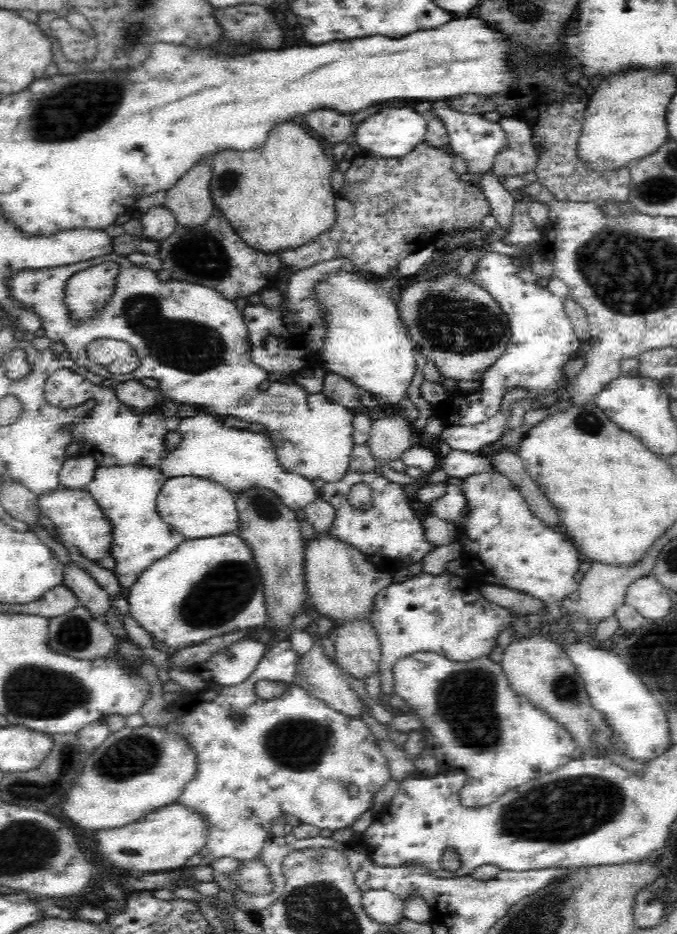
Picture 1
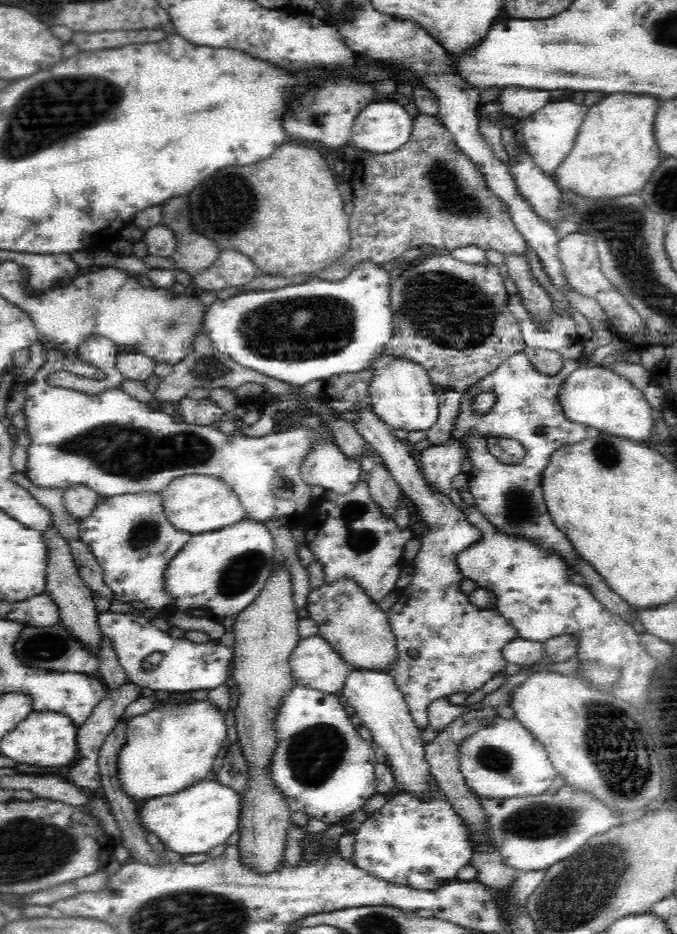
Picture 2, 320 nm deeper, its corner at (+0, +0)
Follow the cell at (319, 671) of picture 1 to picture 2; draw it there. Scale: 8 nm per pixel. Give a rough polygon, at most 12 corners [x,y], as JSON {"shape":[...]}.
{"shape":[[318,635],[298,642],[294,682],[341,692],[352,667]]}

